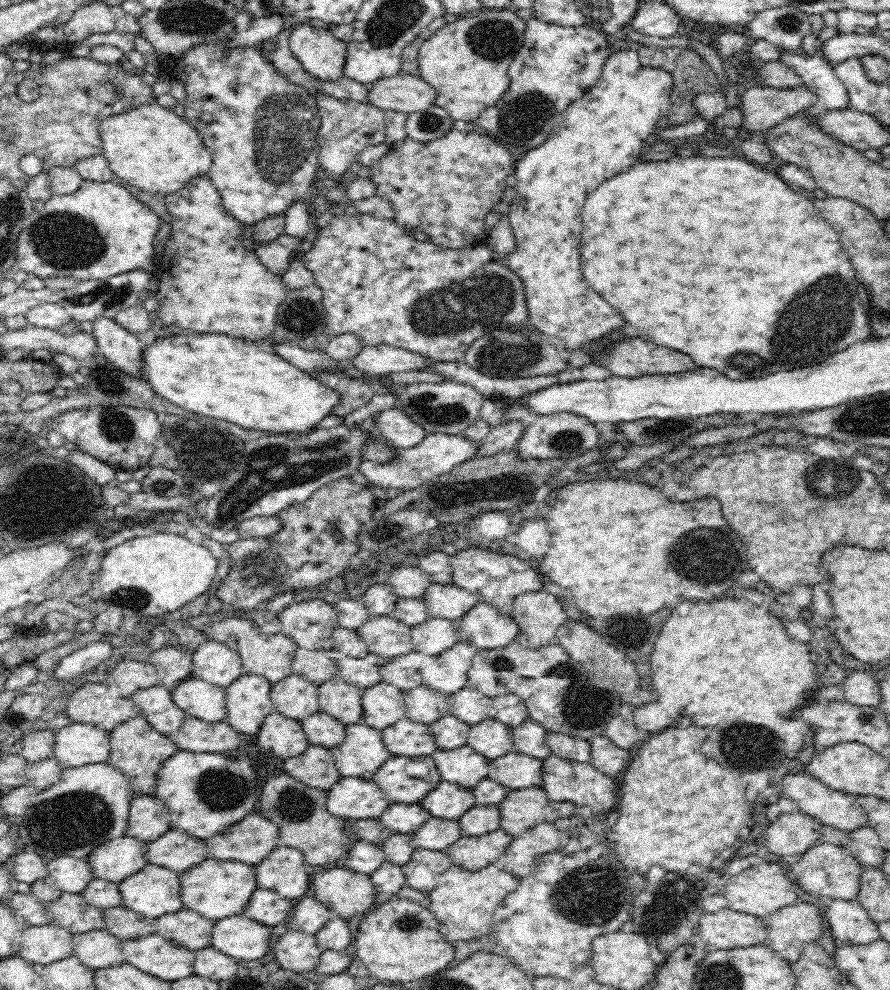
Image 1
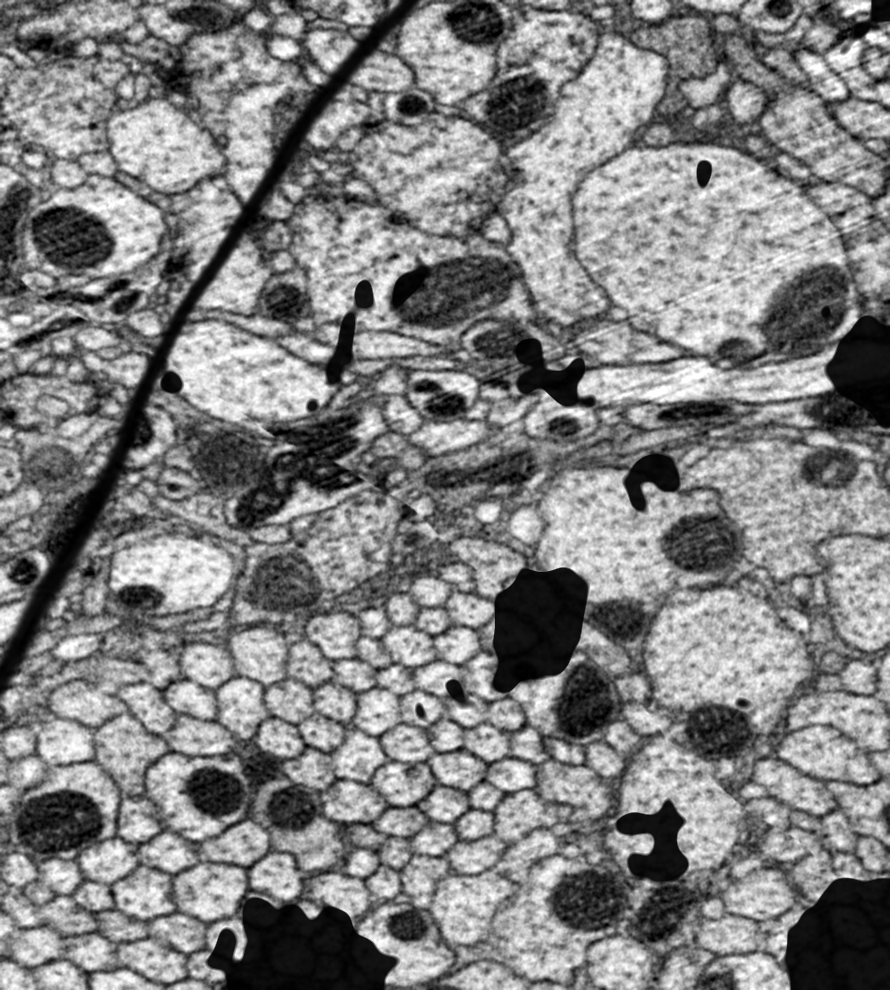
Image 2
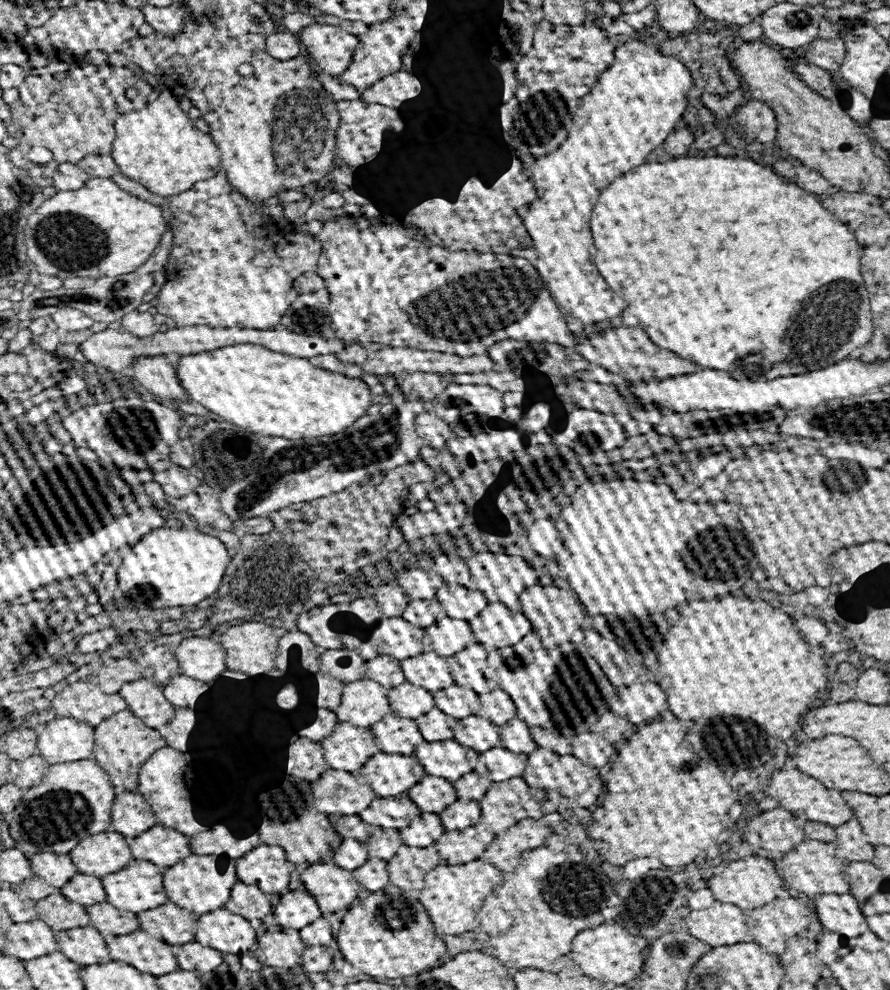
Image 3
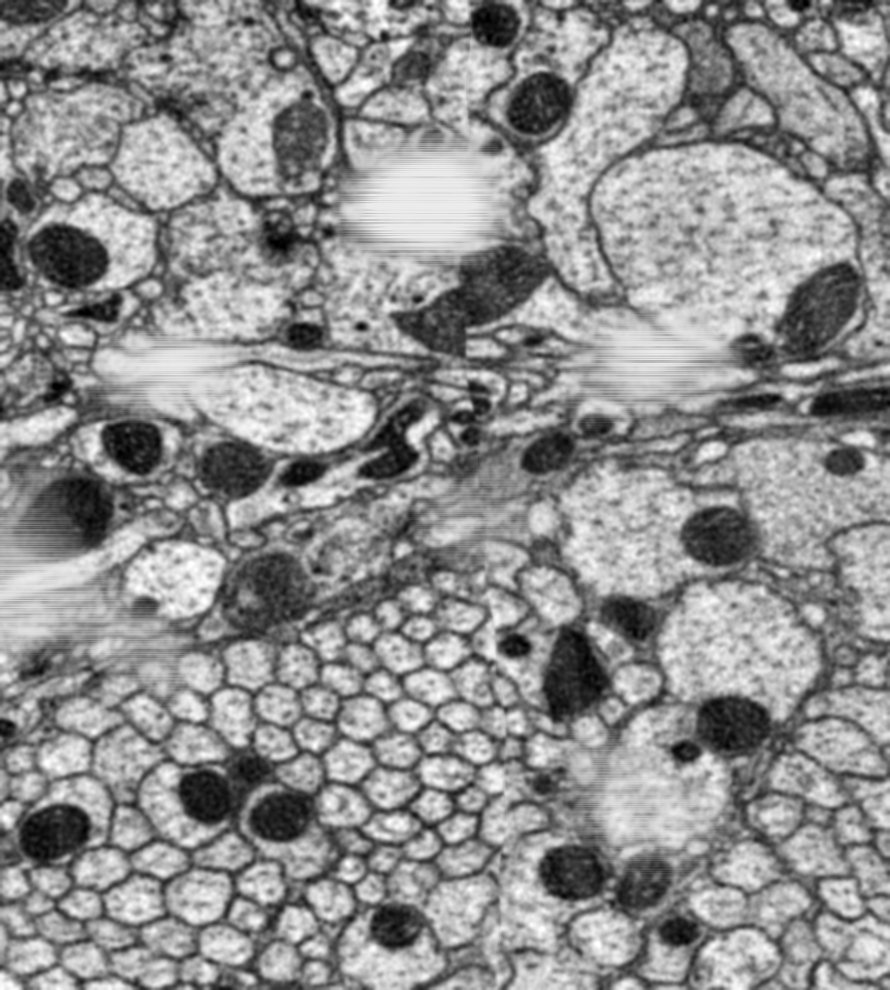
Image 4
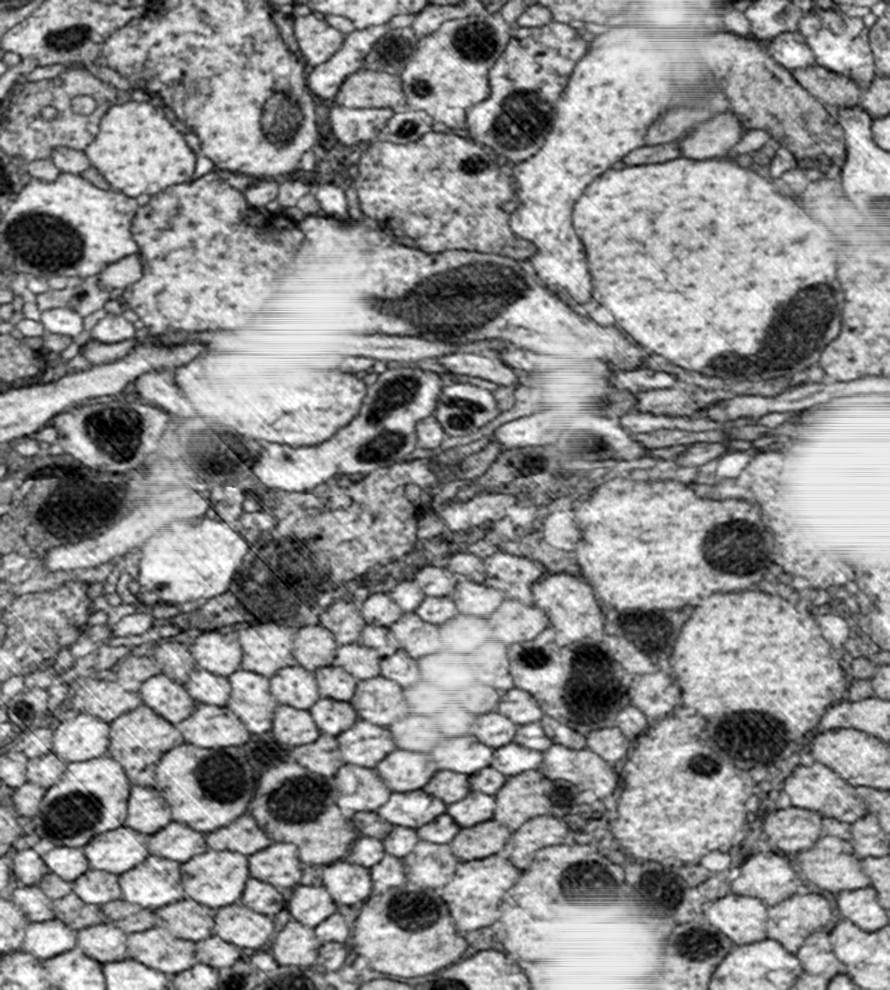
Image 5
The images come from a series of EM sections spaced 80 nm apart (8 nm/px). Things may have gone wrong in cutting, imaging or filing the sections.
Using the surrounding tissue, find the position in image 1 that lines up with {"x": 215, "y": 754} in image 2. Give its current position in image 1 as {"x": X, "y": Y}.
{"x": 221, "y": 750}

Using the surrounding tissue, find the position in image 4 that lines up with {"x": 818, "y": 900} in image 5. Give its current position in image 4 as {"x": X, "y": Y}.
{"x": 800, "y": 886}

